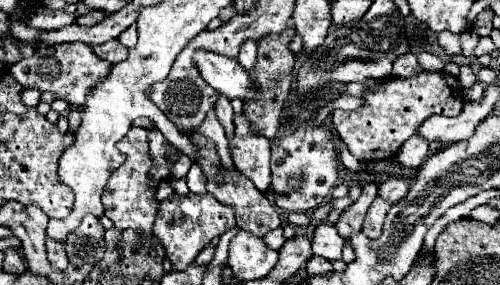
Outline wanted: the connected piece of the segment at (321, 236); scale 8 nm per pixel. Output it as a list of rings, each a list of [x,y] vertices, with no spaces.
[[[320,224],[314,230],[312,248],[316,256],[322,256],[326,260],[340,260],[342,258],[342,246],[344,240],[338,236],[338,230],[330,224]]]

